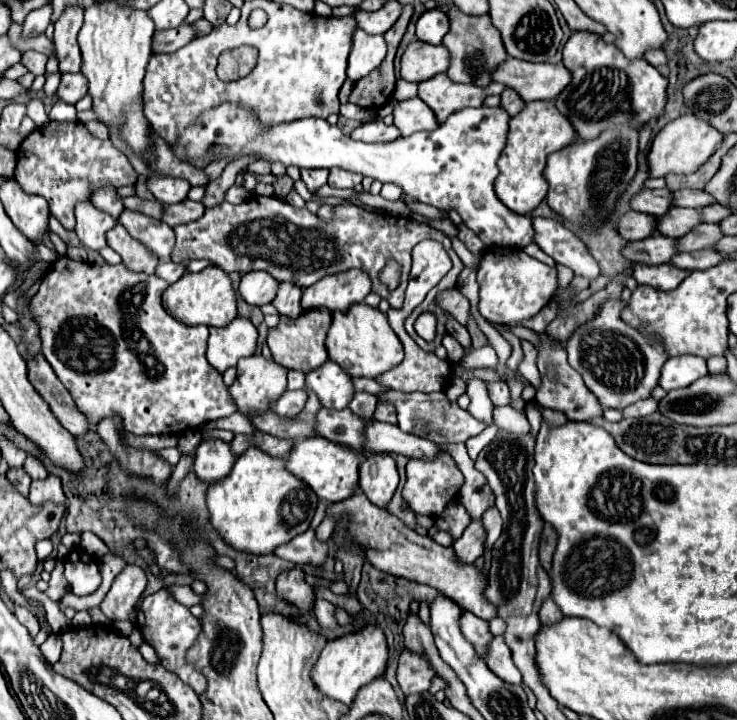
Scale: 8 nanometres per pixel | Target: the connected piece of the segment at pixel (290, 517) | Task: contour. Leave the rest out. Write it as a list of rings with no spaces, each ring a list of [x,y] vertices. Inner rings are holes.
[[[255,448],[235,460],[225,480],[207,488],[207,510],[213,528],[231,548],[257,556],[273,554],[277,546],[305,532],[313,520],[317,500],[319,498],[305,482],[287,474],[283,458],[271,458]]]

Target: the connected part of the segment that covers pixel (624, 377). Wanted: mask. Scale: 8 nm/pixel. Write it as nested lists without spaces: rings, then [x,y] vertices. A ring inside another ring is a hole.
[[[623,300],[603,302],[597,314],[581,324],[565,346],[569,364],[583,376],[585,386],[599,398],[603,406],[617,410],[649,398],[653,388],[659,384],[661,368],[669,358],[661,340],[647,338],[621,318],[625,306],[627,304]]]

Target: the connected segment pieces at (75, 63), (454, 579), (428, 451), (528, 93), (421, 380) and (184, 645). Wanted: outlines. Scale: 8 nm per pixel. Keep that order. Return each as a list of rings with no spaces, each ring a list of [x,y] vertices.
[[[69,6],[61,18],[55,22],[55,52],[59,60],[59,72],[79,72],[81,70],[81,54],[77,44],[79,28],[83,26],[83,8],[81,6]]]
[[[357,492],[355,496],[351,496],[343,502],[329,504],[327,512],[333,514],[337,518],[337,522],[341,520],[341,516],[345,512],[349,514],[351,540],[355,540],[359,546],[363,546],[367,560],[373,566],[377,566],[379,570],[419,582],[419,584],[433,586],[441,594],[445,594],[453,602],[457,602],[463,610],[473,612],[475,616],[479,616],[487,622],[497,616],[497,606],[487,602],[487,598],[485,598],[487,578],[485,578],[483,570],[479,570],[475,564],[461,562],[451,546],[447,546],[447,548],[439,546],[429,536],[421,536],[415,530],[409,530],[399,518],[389,514],[385,508],[377,508],[375,504],[367,502],[367,496],[363,492]]]
[[[373,420],[367,426],[365,448],[375,450],[375,452],[395,452],[395,454],[403,454],[407,458],[417,458],[417,460],[421,460],[421,458],[433,460],[443,452],[435,442],[431,442],[427,438],[403,434],[397,426],[377,422],[377,420]]]
[[[507,58],[495,70],[493,80],[517,90],[517,94],[521,94],[525,102],[553,100],[571,82],[571,72],[563,64],[533,64]]]
[[[391,308],[387,312],[387,316],[389,316],[391,328],[395,330],[395,334],[399,336],[399,340],[401,340],[401,344],[405,348],[405,358],[403,358],[403,362],[397,368],[381,374],[377,380],[387,384],[389,388],[401,390],[401,392],[439,392],[439,390],[445,390],[447,384],[449,384],[449,378],[451,378],[451,364],[447,360],[439,360],[433,352],[425,352],[419,346],[415,346],[415,340],[403,328],[403,322],[407,318],[407,314],[403,310]]]
[[[159,590],[159,592],[155,592],[155,594],[151,594],[151,596],[145,596],[145,598],[141,600],[141,604],[139,604],[139,608],[137,608],[137,626],[139,626],[139,630],[141,630],[143,638],[145,638],[145,642],[151,644],[151,646],[155,648],[155,652],[159,654],[161,664],[163,664],[167,670],[175,672],[175,674],[177,674],[185,684],[189,684],[197,694],[203,694],[203,690],[207,688],[205,678],[203,678],[203,676],[199,674],[199,670],[195,670],[195,668],[187,662],[187,658],[185,658],[189,646],[195,644],[195,636],[199,636],[199,630],[201,630],[199,620],[197,620],[195,616],[191,616],[189,608],[183,606],[183,604],[179,604],[179,602],[175,602],[167,590]]]

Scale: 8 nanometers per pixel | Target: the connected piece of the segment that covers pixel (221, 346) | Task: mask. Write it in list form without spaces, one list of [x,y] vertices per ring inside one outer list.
[[[237,316],[225,328],[209,328],[207,342],[207,360],[219,372],[235,366],[239,358],[253,356],[257,350],[257,328],[251,320]]]

